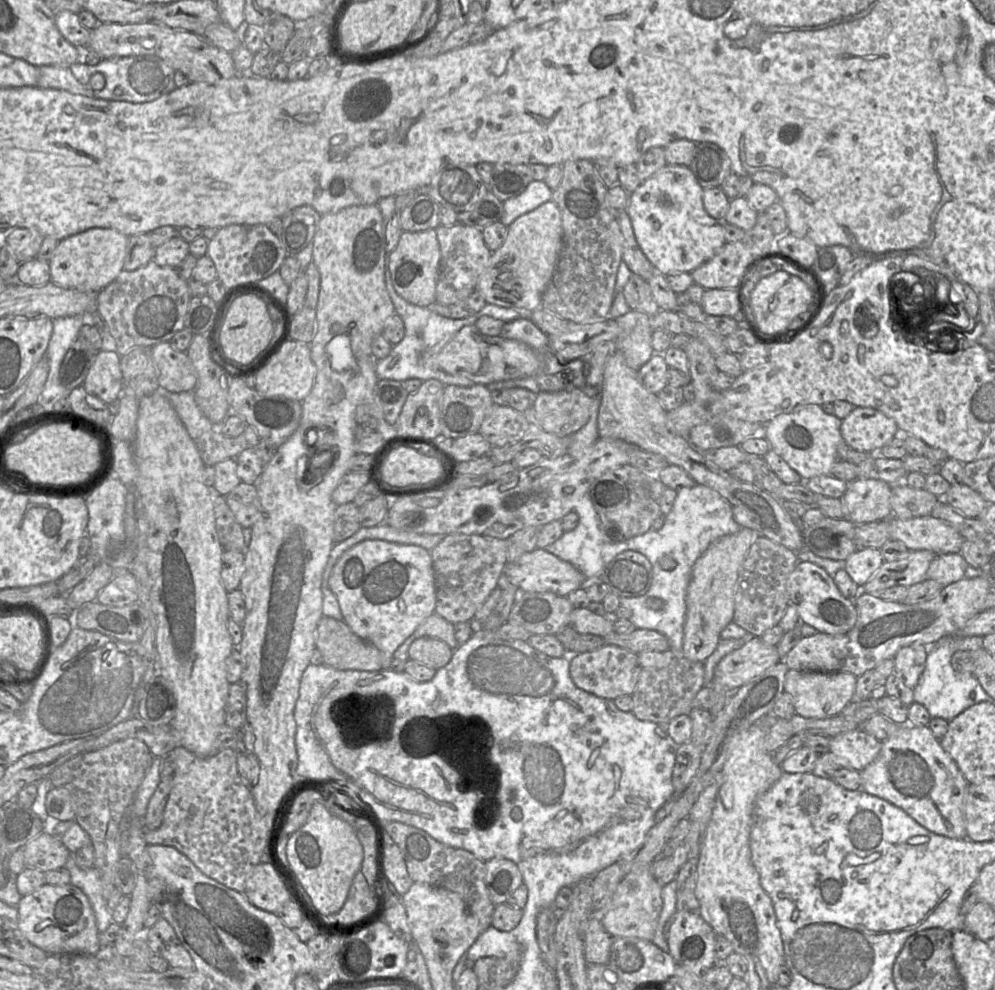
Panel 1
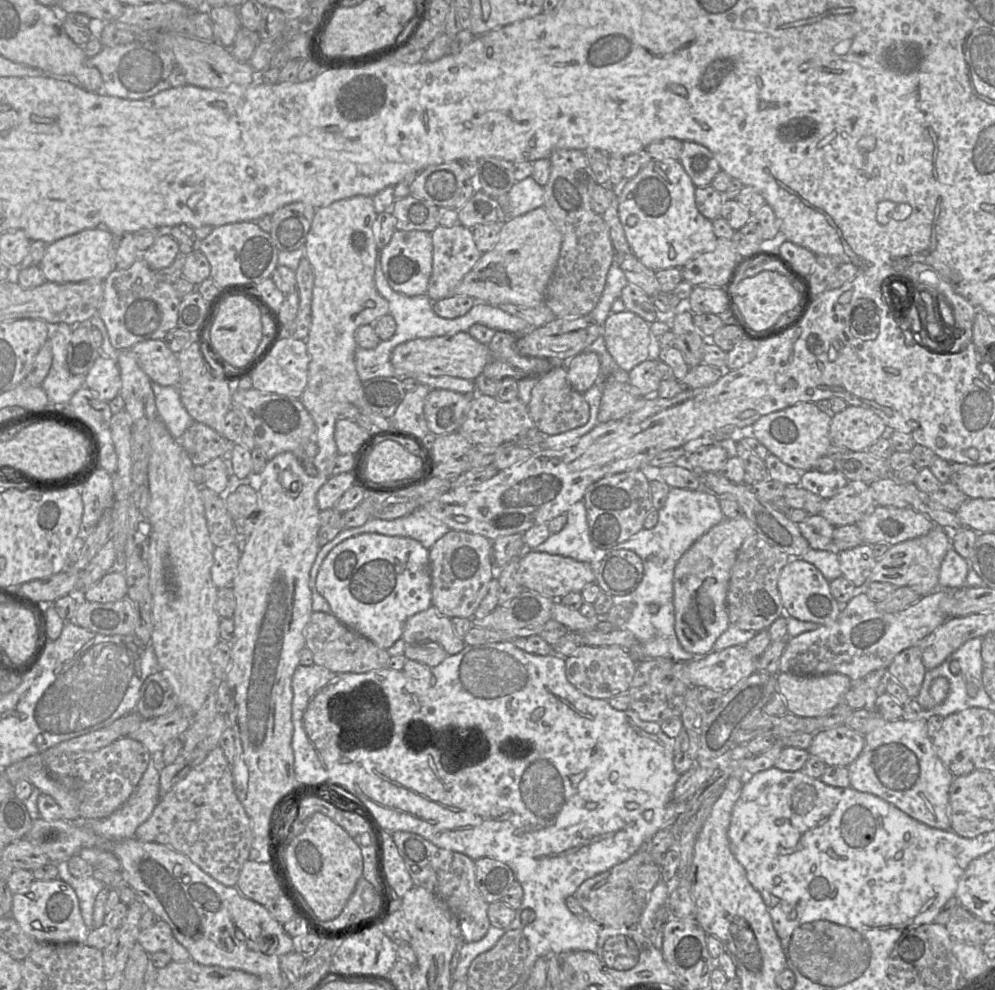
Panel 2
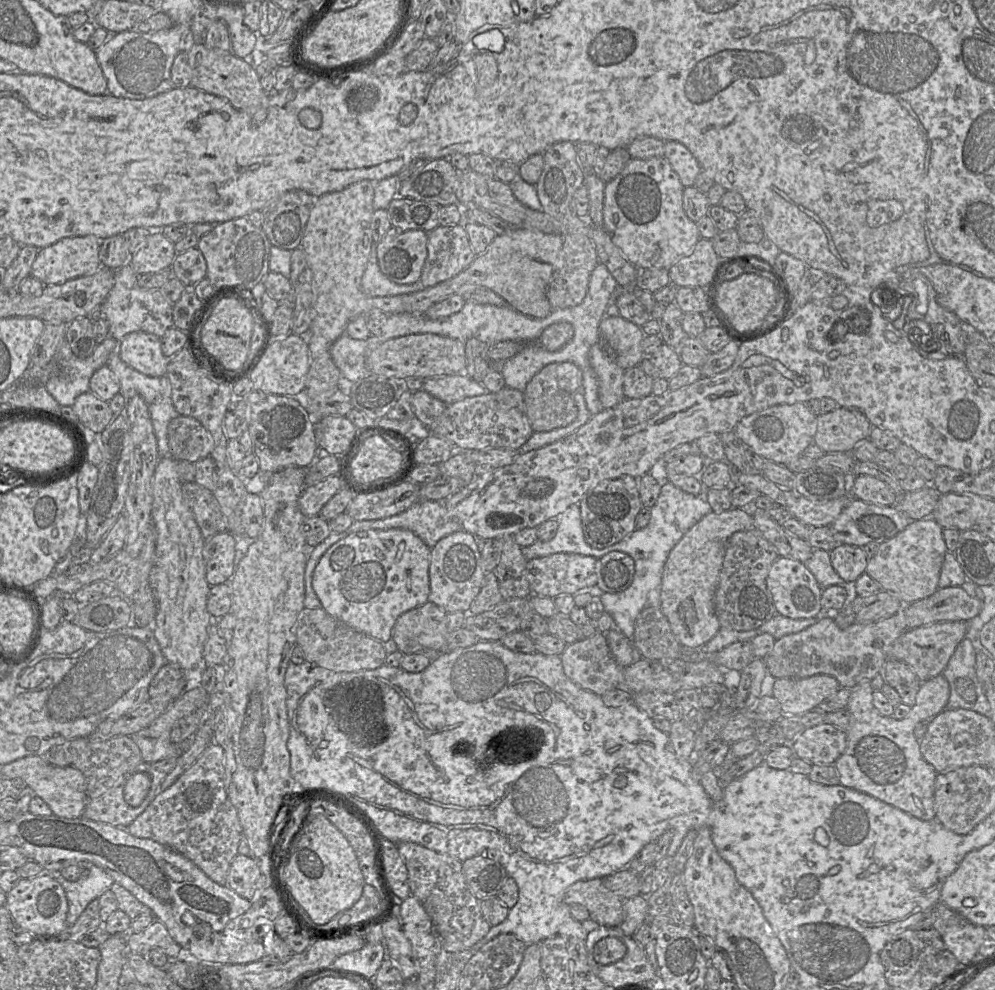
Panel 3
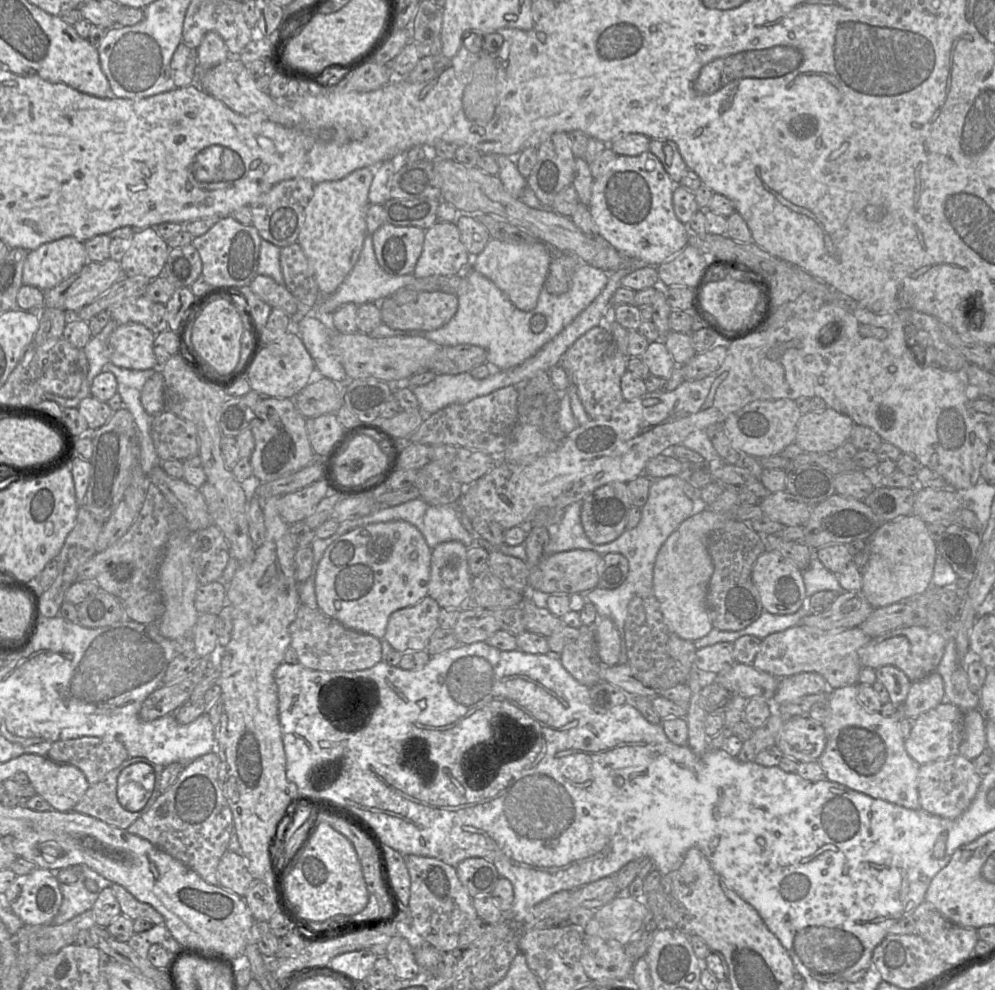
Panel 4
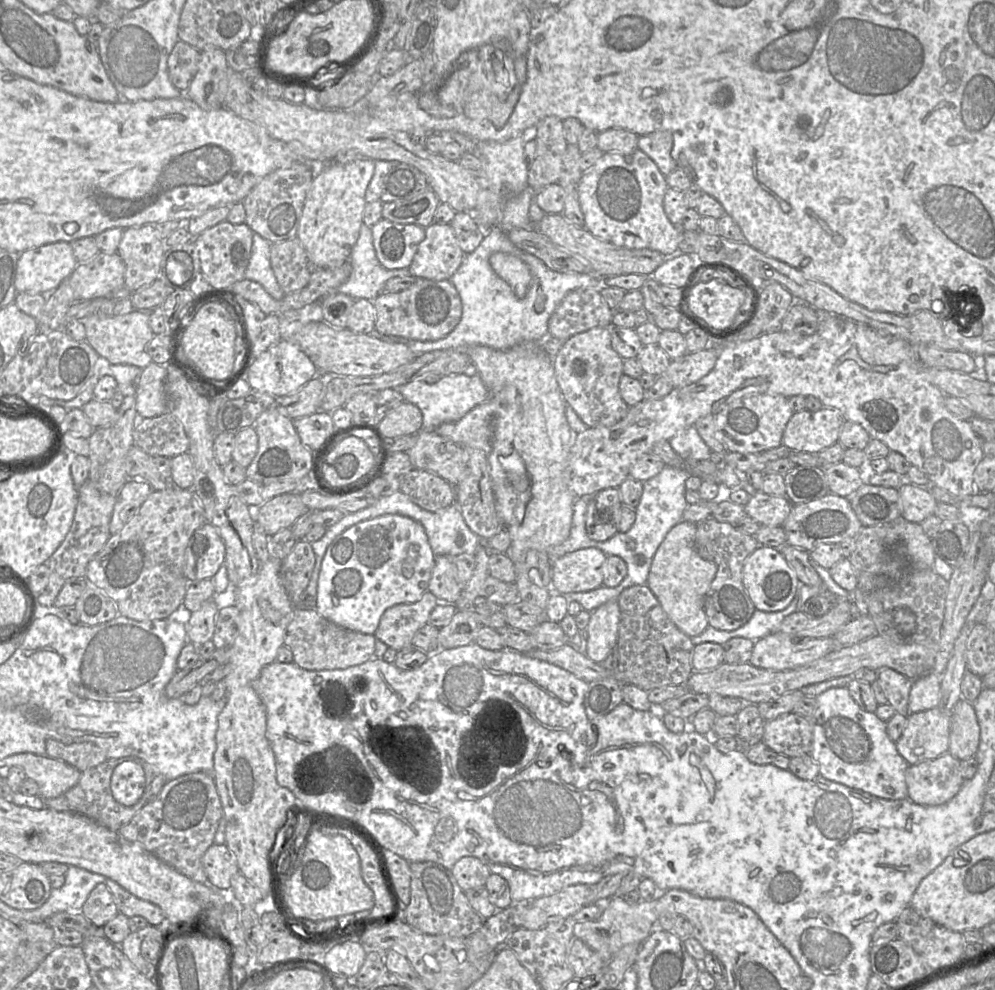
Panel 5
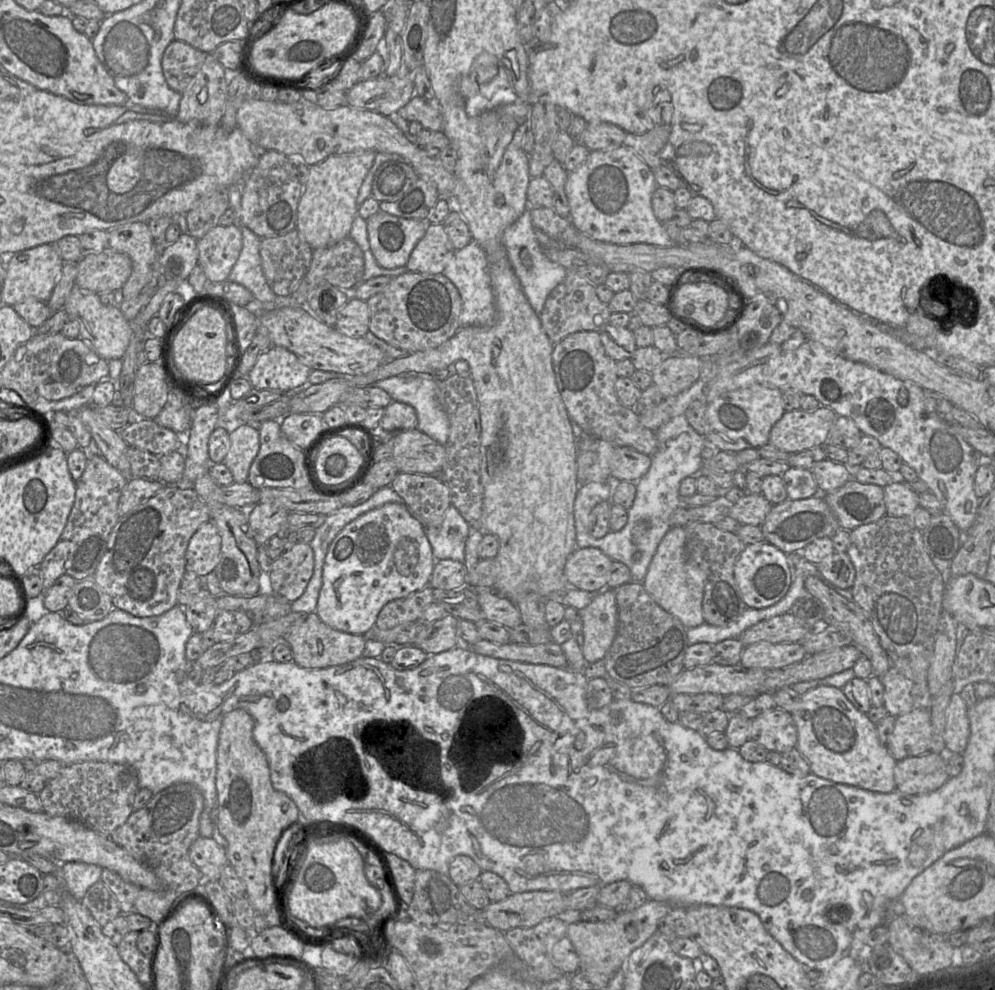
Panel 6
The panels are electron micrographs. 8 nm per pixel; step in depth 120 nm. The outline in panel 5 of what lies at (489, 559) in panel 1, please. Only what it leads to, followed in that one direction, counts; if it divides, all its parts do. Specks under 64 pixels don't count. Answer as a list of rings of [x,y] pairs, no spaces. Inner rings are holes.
[[[436,556],[428,585],[428,591],[442,603],[455,604],[463,590],[463,587],[456,581],[456,567],[452,558]]]

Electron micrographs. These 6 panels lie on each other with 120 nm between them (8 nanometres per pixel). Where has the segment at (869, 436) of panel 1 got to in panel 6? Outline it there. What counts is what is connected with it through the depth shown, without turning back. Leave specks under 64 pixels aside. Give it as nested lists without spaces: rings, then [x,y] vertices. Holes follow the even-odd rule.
[[[825,406],[814,411],[785,412],[772,427],[769,443],[789,454],[822,446],[836,418],[837,414]]]

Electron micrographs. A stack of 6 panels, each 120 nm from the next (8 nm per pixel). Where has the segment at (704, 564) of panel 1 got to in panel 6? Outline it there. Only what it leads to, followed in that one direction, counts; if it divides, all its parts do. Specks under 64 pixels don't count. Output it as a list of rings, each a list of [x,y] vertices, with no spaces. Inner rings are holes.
[[[671,527],[650,562],[642,585],[653,600],[667,613],[677,618],[685,628],[704,623],[702,600],[707,574],[687,554],[683,527]]]

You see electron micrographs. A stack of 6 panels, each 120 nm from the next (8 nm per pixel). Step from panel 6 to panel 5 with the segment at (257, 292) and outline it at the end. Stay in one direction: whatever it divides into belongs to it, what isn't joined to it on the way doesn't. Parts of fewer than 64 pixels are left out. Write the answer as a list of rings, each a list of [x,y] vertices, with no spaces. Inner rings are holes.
[[[253,233],[251,256],[244,278],[258,282],[274,299],[281,300],[285,293],[278,284],[270,263],[271,244]]]

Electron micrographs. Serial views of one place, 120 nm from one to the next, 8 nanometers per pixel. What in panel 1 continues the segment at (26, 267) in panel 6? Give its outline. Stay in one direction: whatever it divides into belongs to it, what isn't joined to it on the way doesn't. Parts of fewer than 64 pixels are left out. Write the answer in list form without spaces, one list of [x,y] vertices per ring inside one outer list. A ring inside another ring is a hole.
[[[90,228],[60,240],[49,260],[51,281],[63,288],[100,292],[123,270],[128,238],[113,228]]]

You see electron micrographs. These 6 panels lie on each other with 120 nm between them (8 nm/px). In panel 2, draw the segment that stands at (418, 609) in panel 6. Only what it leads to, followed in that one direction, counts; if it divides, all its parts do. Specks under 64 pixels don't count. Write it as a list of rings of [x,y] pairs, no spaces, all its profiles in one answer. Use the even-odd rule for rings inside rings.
[[[432,605],[407,619],[401,639],[407,645],[437,642],[448,655],[459,653],[465,646],[463,639],[455,634],[450,618]]]

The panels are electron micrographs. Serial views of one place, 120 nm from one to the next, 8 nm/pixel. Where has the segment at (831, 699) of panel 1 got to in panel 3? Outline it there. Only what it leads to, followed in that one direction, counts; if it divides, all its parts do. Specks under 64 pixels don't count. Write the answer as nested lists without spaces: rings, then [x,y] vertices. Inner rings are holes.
[[[816,674],[807,678],[778,678],[774,682],[773,696],[777,699],[783,715],[798,715],[815,709],[840,688],[836,678],[825,674]]]

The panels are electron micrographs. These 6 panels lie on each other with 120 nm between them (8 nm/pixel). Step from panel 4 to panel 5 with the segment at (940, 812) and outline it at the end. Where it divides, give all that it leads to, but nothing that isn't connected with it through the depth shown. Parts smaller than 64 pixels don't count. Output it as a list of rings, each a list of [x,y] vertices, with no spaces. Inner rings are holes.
[[[946,753],[933,760],[909,765],[905,772],[907,798],[922,806],[937,806],[950,801],[965,782],[960,762]]]

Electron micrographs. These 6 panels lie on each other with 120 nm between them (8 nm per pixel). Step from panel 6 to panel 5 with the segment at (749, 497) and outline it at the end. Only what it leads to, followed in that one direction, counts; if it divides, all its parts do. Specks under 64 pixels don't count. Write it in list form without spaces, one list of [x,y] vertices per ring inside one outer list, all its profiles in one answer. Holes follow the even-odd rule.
[[[758,491],[751,496],[744,508],[746,514],[762,526],[781,526],[792,505],[786,496],[774,496]]]

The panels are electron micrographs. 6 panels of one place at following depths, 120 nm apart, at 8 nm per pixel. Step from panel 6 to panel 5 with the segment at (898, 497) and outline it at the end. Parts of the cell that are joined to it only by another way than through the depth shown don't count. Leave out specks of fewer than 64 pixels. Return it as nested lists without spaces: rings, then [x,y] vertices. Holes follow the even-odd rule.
[[[905,482],[898,491],[900,513],[904,519],[920,523],[930,515],[934,515],[937,501],[927,489]]]

